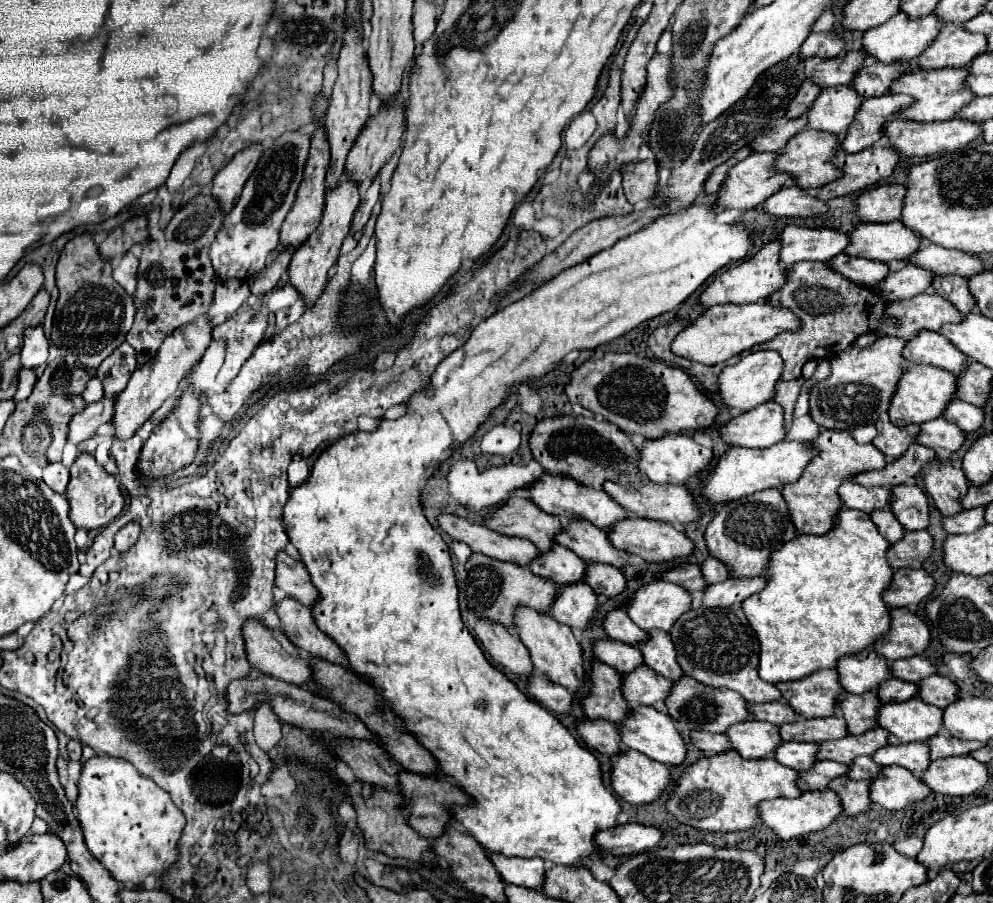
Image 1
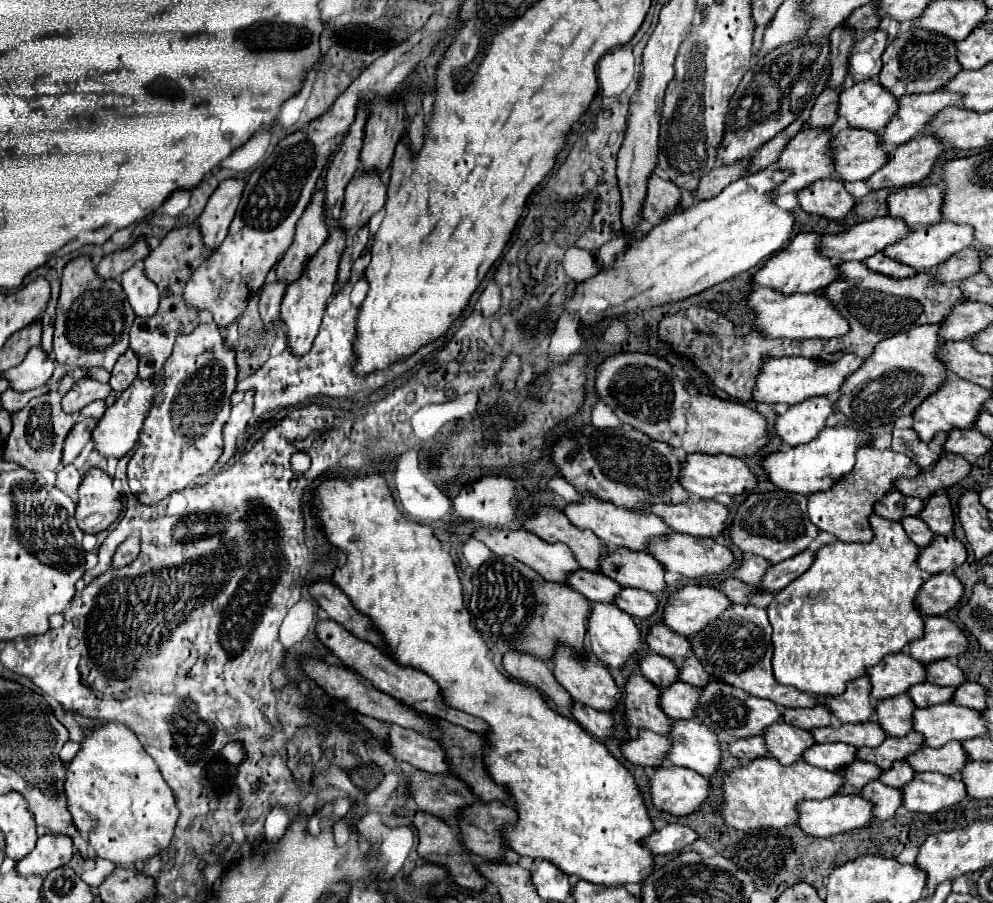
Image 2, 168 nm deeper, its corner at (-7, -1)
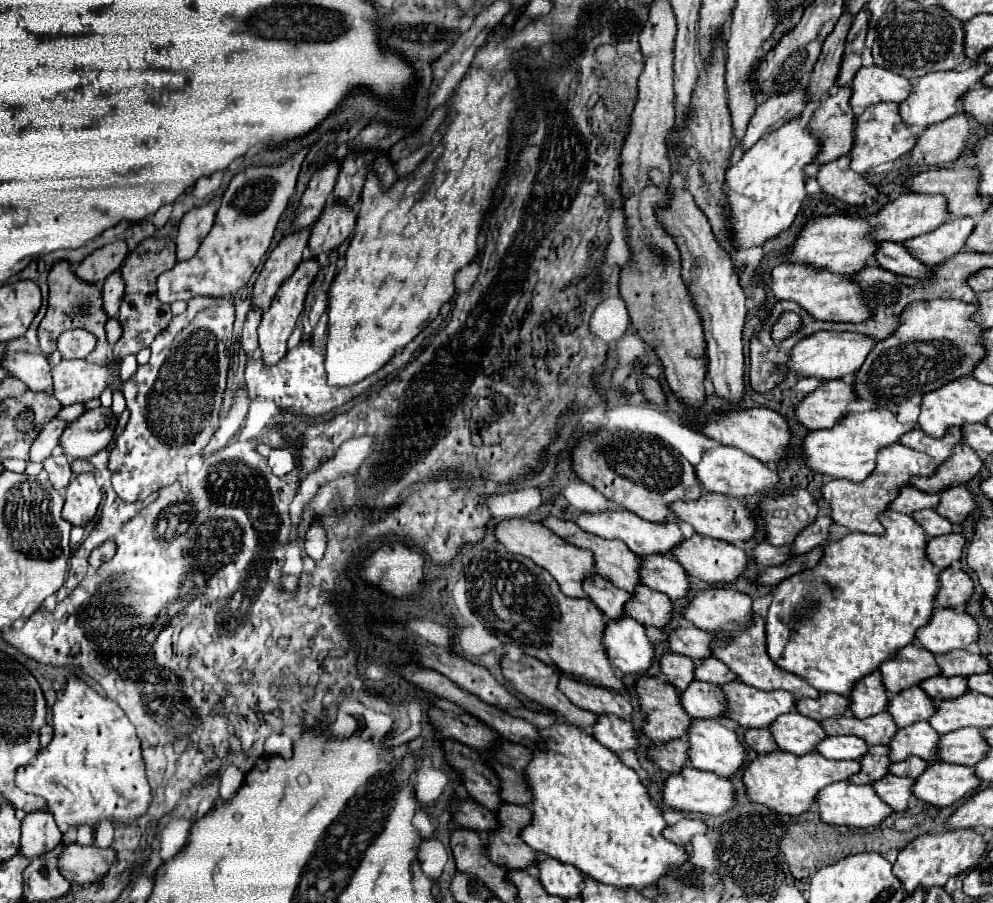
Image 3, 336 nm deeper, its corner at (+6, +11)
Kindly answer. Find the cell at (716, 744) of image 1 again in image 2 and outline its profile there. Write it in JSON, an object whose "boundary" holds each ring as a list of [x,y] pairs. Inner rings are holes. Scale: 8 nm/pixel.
{"boundary":[[[755,737],[755,739],[741,739],[741,741],[733,743],[733,745],[729,747],[729,751],[735,753],[737,757],[741,757],[741,763],[743,763],[743,761],[761,759],[761,757],[769,755],[763,737]]]}

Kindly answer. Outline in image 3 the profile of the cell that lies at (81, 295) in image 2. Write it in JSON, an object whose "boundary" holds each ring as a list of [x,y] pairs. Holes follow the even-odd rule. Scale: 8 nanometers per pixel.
{"boundary":[[[62,259],[58,263],[54,263],[50,275],[48,275],[48,285],[50,285],[50,297],[48,297],[48,311],[38,327],[38,341],[40,341],[40,349],[50,355],[56,351],[56,339],[60,337],[60,333],[68,331],[68,329],[86,329],[90,333],[96,335],[98,343],[108,345],[106,343],[106,333],[104,333],[104,325],[108,321],[106,311],[102,311],[102,283],[82,283],[82,279],[78,279],[72,271],[72,265]]]}

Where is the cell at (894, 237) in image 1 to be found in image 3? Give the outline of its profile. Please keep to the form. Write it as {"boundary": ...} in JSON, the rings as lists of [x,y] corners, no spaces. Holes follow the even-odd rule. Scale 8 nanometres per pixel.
{"boundary":[[[960,217],[950,219],[938,227],[938,231],[930,231],[928,235],[920,235],[918,239],[906,239],[906,249],[914,253],[918,261],[922,261],[928,267],[934,267],[948,259],[950,255],[964,249],[966,237],[974,229],[972,217]]]}

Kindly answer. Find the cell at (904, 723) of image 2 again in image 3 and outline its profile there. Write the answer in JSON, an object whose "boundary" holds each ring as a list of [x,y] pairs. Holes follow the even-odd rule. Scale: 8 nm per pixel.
{"boundary":[[[908,687],[906,691],[890,697],[890,707],[886,707],[886,711],[898,727],[908,727],[916,721],[930,719],[934,713],[934,701],[920,687]]]}

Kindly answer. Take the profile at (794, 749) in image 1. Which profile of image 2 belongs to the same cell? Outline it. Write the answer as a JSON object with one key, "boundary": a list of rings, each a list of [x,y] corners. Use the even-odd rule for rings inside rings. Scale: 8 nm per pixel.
{"boundary":[[[825,743],[825,745],[815,745],[811,751],[803,755],[803,759],[815,767],[827,769],[827,771],[839,771],[849,767],[857,757],[857,747],[853,745],[843,745],[843,743]]]}

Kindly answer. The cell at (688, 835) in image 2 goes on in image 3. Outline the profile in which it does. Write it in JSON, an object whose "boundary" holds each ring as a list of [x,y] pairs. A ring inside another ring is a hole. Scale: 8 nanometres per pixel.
{"boundary":[[[684,817],[684,819],[680,819],[678,823],[668,825],[666,831],[662,831],[662,833],[664,833],[664,837],[670,839],[672,843],[676,843],[676,845],[686,845],[692,835],[704,833],[704,831],[706,831],[706,825],[704,825],[702,821],[698,821],[698,819],[686,819],[686,817]]]}

